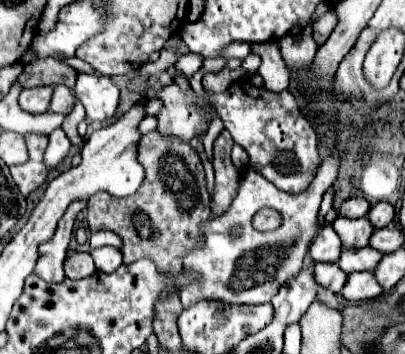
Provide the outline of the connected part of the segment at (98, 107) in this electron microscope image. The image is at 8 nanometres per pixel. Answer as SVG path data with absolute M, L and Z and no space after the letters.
M80 72L74 86L76 98L84 104L92 122L110 122L118 108L118 88L112 80L100 72Z

